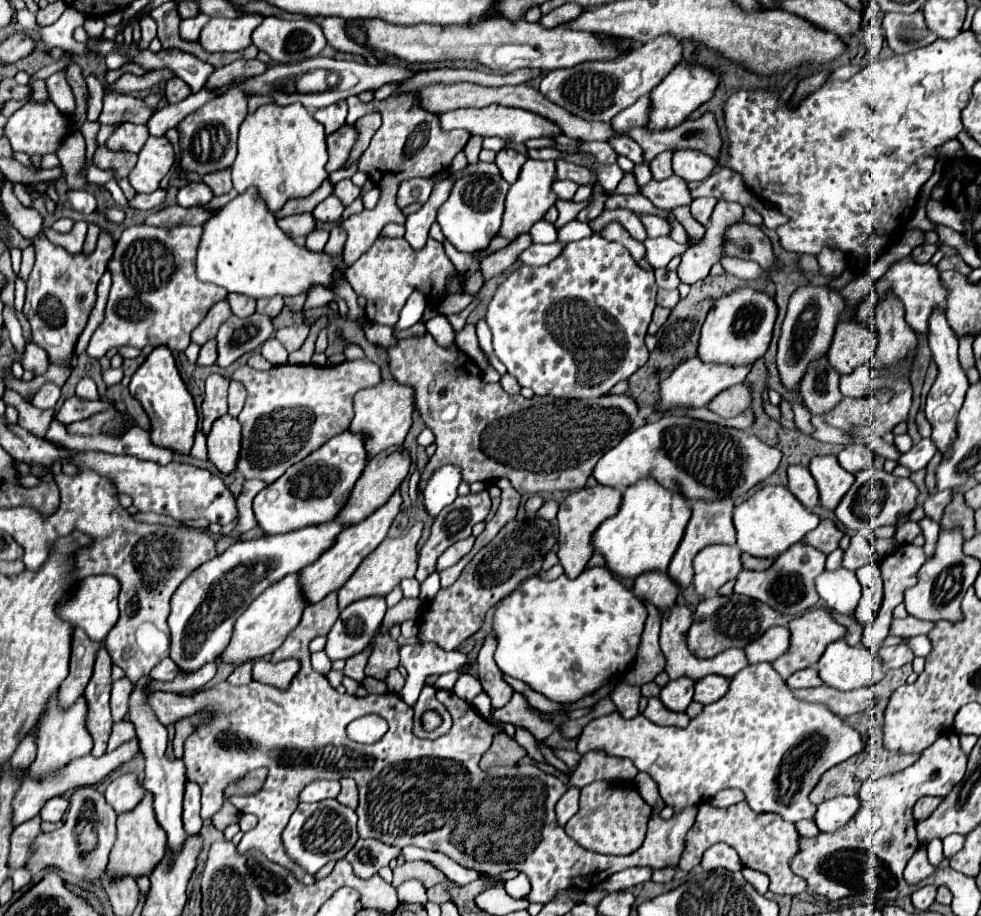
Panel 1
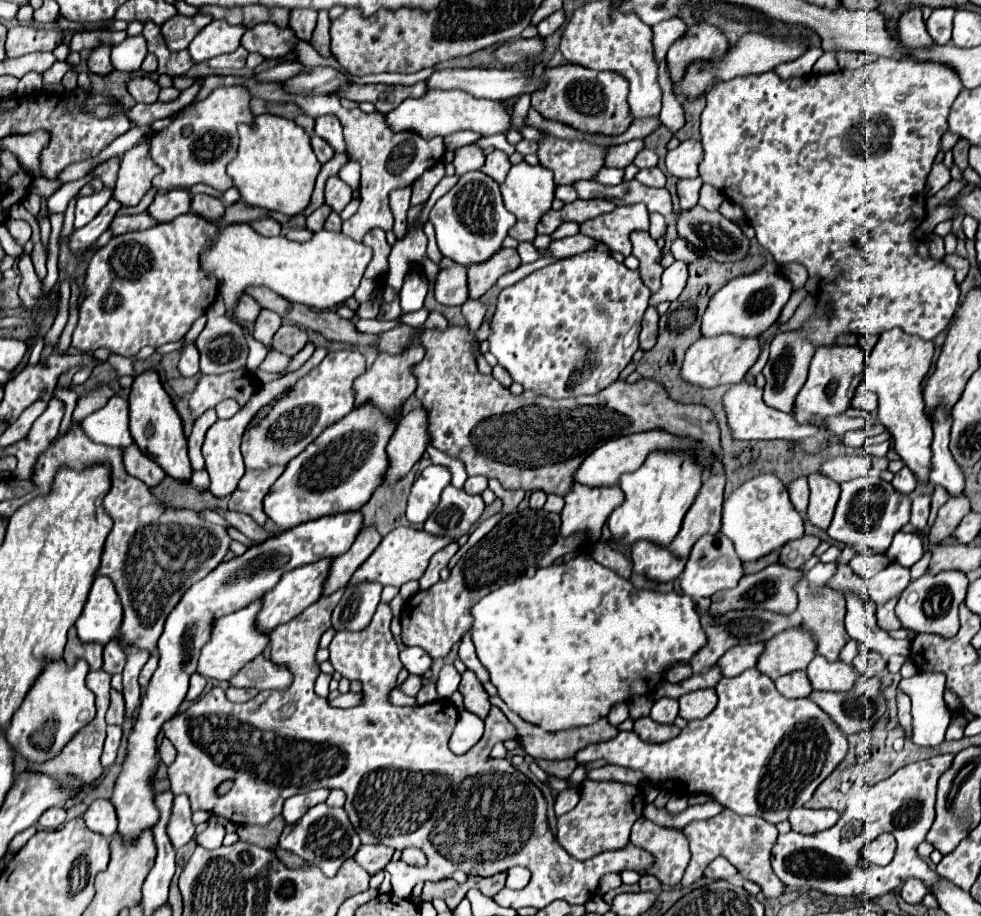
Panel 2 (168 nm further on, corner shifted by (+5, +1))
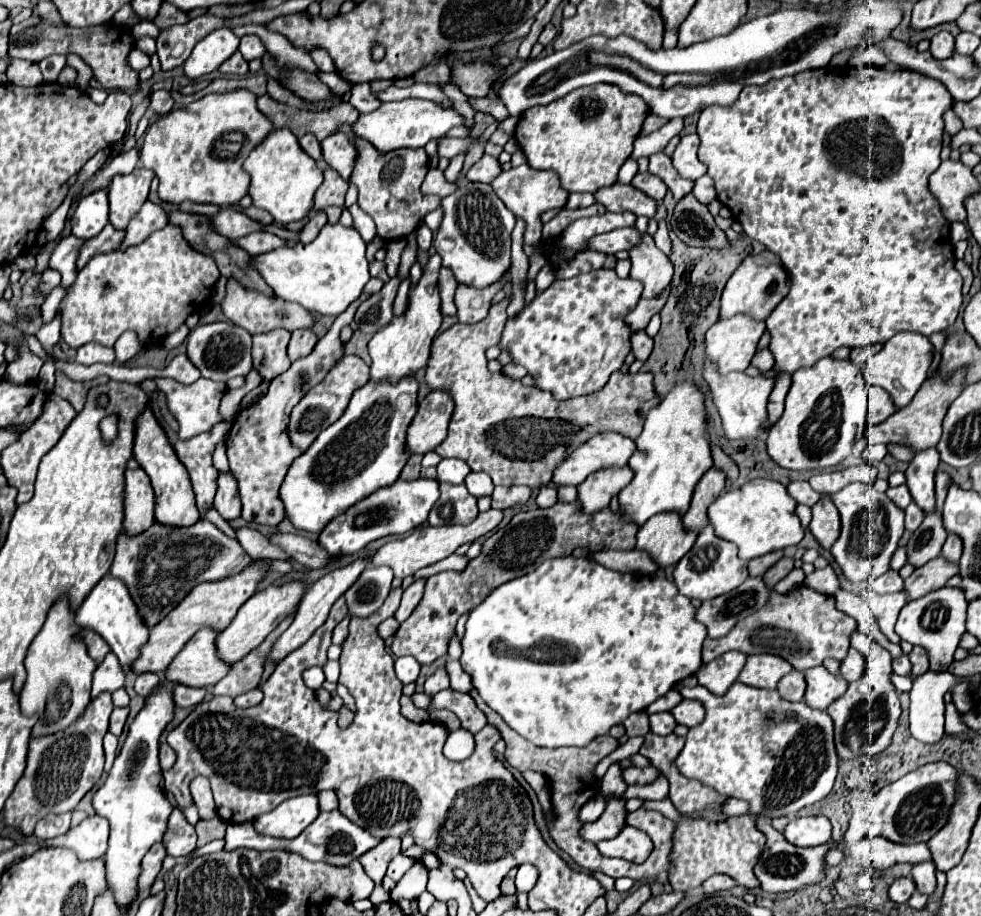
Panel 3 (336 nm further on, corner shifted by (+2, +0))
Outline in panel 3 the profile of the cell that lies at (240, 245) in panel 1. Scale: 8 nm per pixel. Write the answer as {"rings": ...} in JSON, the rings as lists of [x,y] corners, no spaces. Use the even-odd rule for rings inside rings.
{"rings":[[[335,223],[323,227],[317,239],[311,243],[279,247],[269,253],[251,257],[249,263],[285,301],[299,303],[309,313],[337,317],[361,295],[365,283],[369,281],[369,263],[365,251],[367,243],[353,227],[343,227],[341,223]]]}

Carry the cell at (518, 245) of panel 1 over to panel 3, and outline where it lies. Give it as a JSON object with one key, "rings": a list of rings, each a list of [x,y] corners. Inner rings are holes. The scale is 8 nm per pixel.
{"rings":[[[509,273],[485,289],[475,289],[471,285],[459,285],[457,293],[455,293],[459,323],[477,323],[483,317],[487,317],[493,295],[503,289],[507,279],[509,279]]]}

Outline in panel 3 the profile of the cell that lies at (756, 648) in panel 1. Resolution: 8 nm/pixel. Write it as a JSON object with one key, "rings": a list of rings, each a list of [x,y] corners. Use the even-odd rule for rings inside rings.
{"rings":[[[727,651],[721,657],[717,657],[715,661],[705,663],[695,675],[697,675],[701,685],[711,689],[713,693],[723,695],[731,687],[731,683],[737,681],[737,677],[743,671],[745,663],[747,663],[745,653]]]}

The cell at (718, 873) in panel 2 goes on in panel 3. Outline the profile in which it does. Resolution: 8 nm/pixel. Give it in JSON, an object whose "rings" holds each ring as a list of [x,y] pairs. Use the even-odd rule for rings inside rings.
{"rings":[[[717,873],[713,877],[709,877],[705,883],[703,883],[703,889],[707,895],[713,895],[713,893],[721,893],[721,891],[727,891],[735,885],[735,879],[731,879],[729,875],[723,875],[723,873]]]}

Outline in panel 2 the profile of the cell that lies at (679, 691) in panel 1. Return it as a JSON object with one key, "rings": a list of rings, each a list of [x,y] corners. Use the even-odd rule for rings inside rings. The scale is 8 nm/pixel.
{"rings":[[[660,698],[654,702],[650,710],[650,718],[658,724],[672,724],[678,716],[678,700],[672,698]]]}

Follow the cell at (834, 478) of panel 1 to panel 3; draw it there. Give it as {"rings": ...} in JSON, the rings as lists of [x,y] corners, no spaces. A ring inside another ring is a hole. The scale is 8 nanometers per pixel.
{"rings":[[[823,493],[821,499],[813,505],[813,519],[809,523],[809,529],[825,549],[829,549],[839,537],[839,513],[829,493]]]}

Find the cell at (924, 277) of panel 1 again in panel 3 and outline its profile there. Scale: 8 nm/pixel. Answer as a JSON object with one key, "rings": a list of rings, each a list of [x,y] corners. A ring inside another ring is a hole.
{"rings":[[[845,65],[839,69],[823,67],[783,79],[771,79],[767,85],[747,85],[743,87],[735,105],[711,105],[701,111],[697,125],[697,135],[701,137],[699,161],[709,167],[707,175],[715,183],[717,199],[731,209],[733,219],[741,223],[743,233],[773,251],[789,273],[789,295],[765,321],[771,333],[769,349],[775,355],[775,371],[795,373],[801,367],[811,367],[819,359],[829,357],[839,347],[853,349],[885,343],[901,331],[917,331],[929,337],[933,333],[947,331],[955,323],[963,305],[963,279],[955,271],[955,255],[949,241],[949,223],[939,213],[939,205],[935,205],[935,197],[931,197],[929,191],[929,175],[941,163],[939,153],[943,141],[943,113],[951,107],[953,97],[937,79],[907,69],[881,71],[875,67]]]}

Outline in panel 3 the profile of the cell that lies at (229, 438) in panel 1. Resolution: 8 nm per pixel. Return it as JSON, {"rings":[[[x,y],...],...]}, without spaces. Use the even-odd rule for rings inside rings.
{"rings":[[[231,471],[219,473],[217,479],[217,495],[215,495],[215,509],[221,513],[223,519],[235,519],[239,517],[239,509],[241,509],[241,497],[239,497],[239,489],[237,489],[237,479],[233,477]]]}

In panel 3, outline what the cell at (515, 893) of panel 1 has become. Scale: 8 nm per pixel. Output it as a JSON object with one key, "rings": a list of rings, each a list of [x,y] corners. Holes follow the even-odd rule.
{"rings":[[[521,865],[517,869],[517,877],[515,877],[517,891],[529,893],[535,887],[535,881],[537,881],[537,869],[533,865]]]}

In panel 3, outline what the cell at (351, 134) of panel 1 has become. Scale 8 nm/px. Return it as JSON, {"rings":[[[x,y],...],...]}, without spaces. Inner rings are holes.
{"rings":[[[305,135],[299,139],[299,145],[303,147],[303,151],[307,151],[315,161],[321,161],[323,151],[321,151],[321,143],[317,141],[315,135]]]}

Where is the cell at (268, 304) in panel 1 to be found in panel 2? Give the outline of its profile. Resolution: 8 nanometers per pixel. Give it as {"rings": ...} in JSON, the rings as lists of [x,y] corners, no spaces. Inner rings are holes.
{"rings":[[[262,310],[256,324],[254,324],[254,330],[252,330],[252,338],[262,342],[268,350],[272,350],[272,336],[278,332],[282,324],[282,318],[272,312],[272,310]]]}

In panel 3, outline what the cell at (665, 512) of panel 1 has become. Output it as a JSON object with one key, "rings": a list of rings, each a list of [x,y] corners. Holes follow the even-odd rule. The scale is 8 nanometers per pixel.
{"rings":[[[689,381],[679,383],[663,401],[647,413],[643,433],[635,441],[637,451],[629,459],[633,481],[619,493],[621,517],[625,523],[643,525],[657,513],[675,511],[681,517],[691,505],[691,497],[699,479],[713,467],[709,441],[705,437],[703,393]]]}

